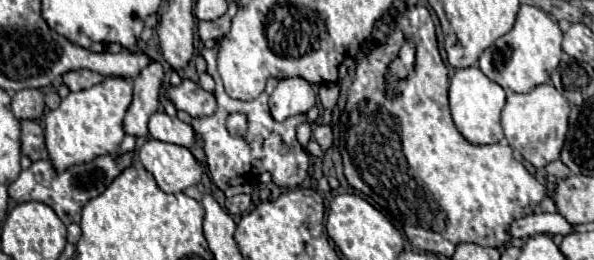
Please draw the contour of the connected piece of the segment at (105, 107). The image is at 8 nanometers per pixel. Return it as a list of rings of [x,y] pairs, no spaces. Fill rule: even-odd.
[[[104,78],[104,82],[88,90],[70,92],[56,110],[48,110],[44,116],[44,132],[54,170],[64,172],[72,166],[86,164],[96,160],[98,156],[116,152],[124,138],[122,120],[130,102],[132,82],[124,78]]]

